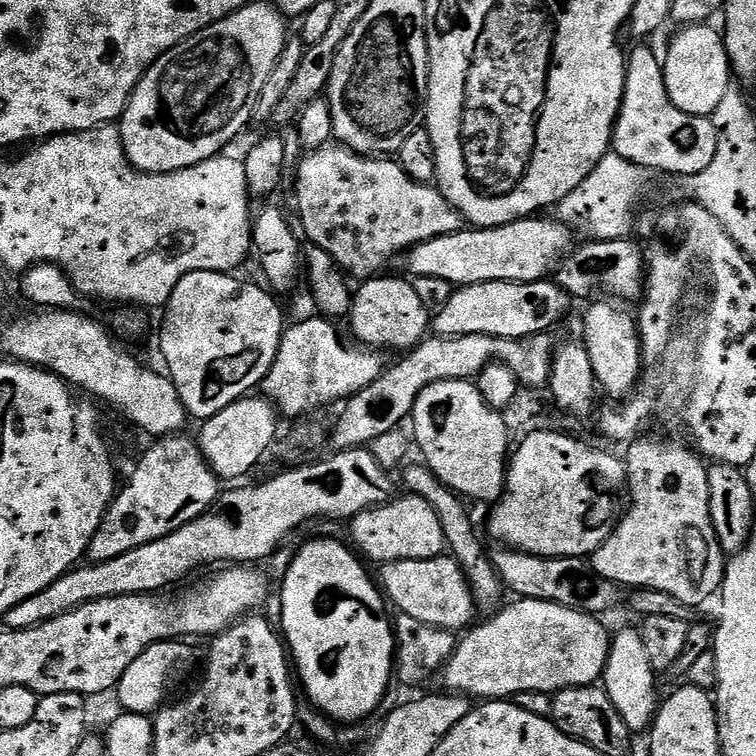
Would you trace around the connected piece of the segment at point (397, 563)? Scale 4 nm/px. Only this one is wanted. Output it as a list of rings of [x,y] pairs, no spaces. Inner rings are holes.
[[[441,554],[425,560],[392,560],[389,564],[380,564],[378,570],[379,587],[387,603],[393,609],[396,607],[399,615],[410,615],[426,626],[453,634],[467,629],[477,619],[475,616],[478,616],[478,609],[471,586],[459,562],[451,554]]]

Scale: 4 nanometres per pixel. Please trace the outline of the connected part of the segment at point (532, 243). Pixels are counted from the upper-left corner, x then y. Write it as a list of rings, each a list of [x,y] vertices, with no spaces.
[[[529,218],[515,220],[497,228],[465,227],[454,234],[434,238],[408,249],[409,277],[442,278],[453,286],[482,282],[529,284],[545,279],[574,247],[574,232],[559,219]]]

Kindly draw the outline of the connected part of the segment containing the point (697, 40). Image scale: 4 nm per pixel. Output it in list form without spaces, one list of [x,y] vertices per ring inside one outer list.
[[[707,23],[689,24],[668,44],[668,53],[662,56],[666,90],[670,102],[686,114],[711,117],[733,83],[734,73],[728,62],[728,51],[723,35]]]

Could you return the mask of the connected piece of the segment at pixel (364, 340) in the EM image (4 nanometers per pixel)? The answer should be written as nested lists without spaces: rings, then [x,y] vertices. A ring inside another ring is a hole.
[[[388,275],[365,280],[355,289],[350,313],[350,332],[359,343],[370,348],[411,350],[429,335],[430,310],[422,302],[422,298],[418,298],[415,283],[407,279],[395,280]]]

